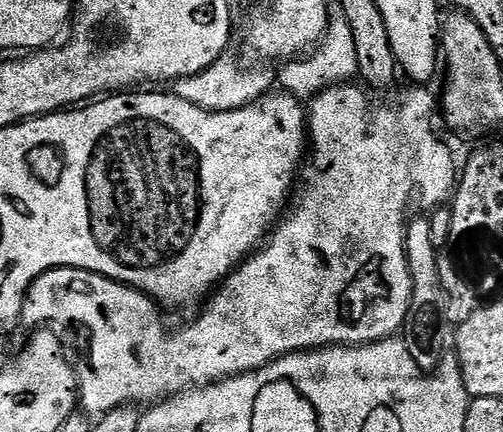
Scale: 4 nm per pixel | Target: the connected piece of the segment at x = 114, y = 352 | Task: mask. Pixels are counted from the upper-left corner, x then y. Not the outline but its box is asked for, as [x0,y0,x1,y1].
[21,83,456,415]

